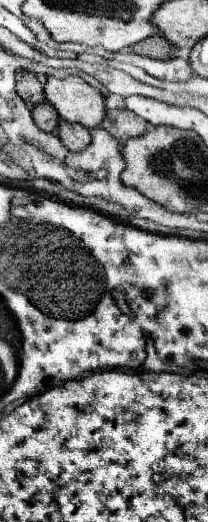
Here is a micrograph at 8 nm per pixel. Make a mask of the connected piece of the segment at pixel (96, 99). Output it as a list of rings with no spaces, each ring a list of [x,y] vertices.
[[[49,77],[45,85],[45,99],[55,107],[63,121],[93,129],[105,119],[103,95],[95,87],[87,85],[81,77]]]

